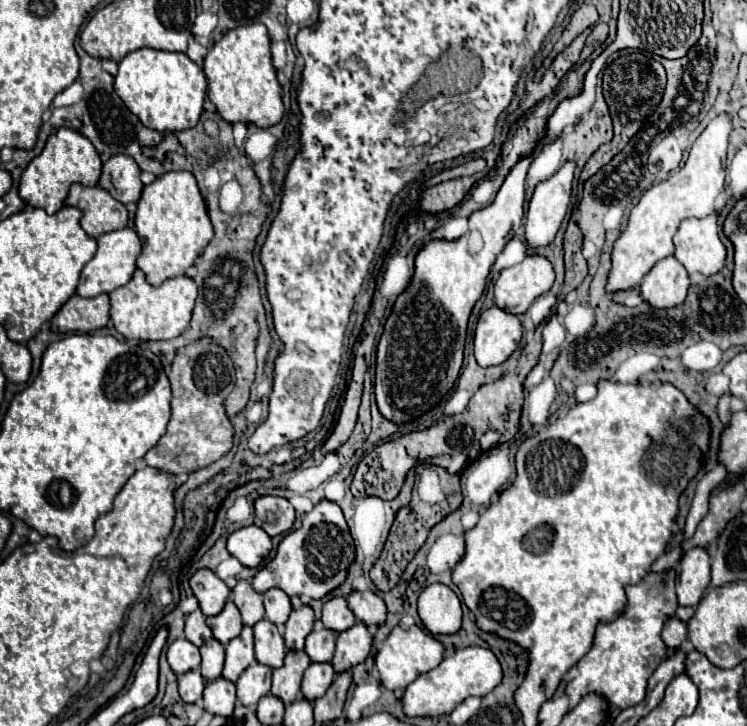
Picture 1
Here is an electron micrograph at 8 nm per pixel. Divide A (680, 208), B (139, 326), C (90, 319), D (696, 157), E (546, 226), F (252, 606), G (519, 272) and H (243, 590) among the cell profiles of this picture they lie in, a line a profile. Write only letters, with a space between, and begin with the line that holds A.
A D
B
C
E
F H
G

